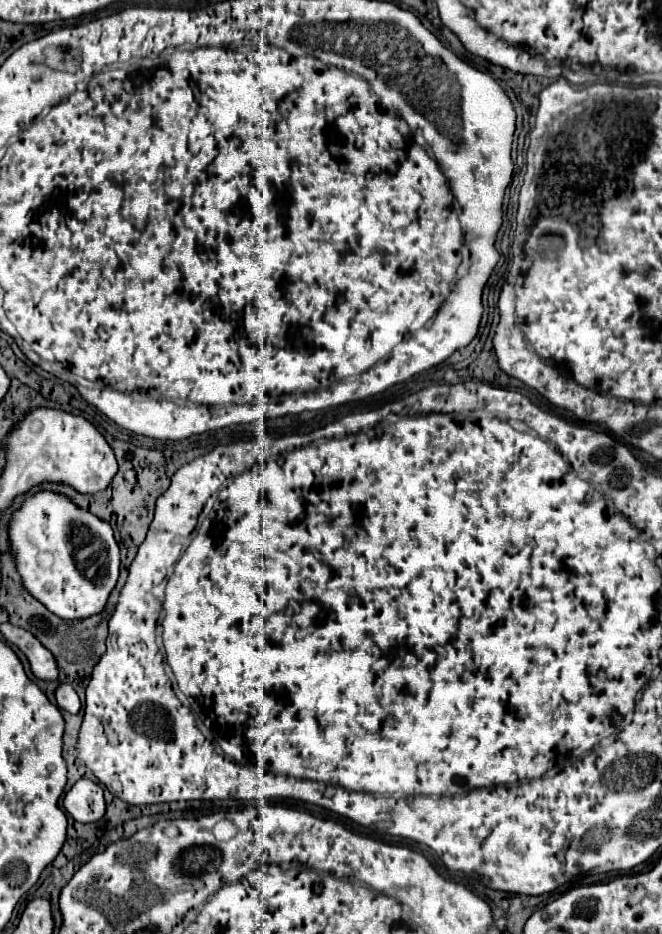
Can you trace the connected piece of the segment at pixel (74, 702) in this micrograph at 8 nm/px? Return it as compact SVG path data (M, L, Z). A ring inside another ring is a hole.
M61 683L57 687L55 695L59 695L59 707L61 709L65 709L65 711L69 711L73 715L77 715L81 711L81 699L79 699L79 695L75 693L75 689L71 685Z

